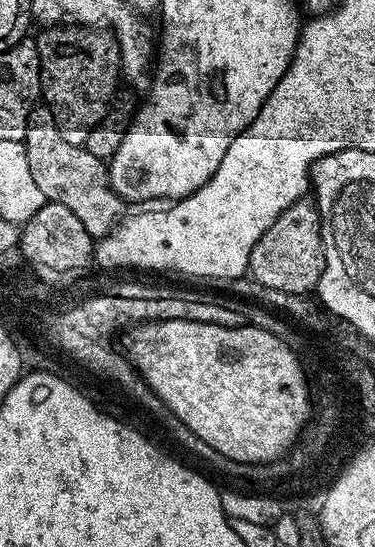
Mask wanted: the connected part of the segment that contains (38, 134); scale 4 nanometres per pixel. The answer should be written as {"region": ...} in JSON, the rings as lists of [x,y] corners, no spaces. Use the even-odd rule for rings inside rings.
{"region":[[[39,103],[32,108],[21,144],[25,159],[29,159],[29,172],[33,175],[33,183],[37,183],[37,191],[41,191],[47,201],[69,207],[93,239],[104,237],[108,229],[119,224],[125,205],[111,190],[107,165],[97,155],[89,155],[86,147],[65,143],[46,105]]]}

